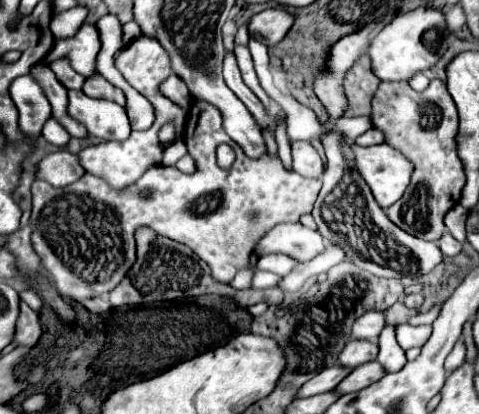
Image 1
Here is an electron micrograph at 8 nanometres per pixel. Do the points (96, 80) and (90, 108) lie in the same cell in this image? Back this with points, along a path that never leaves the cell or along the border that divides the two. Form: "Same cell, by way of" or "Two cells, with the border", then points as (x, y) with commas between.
Two cells, with the border (82, 90), (83, 93), (87, 95), (87, 97), (115, 102), (118, 105), (122, 105), (122, 107), (126, 107)

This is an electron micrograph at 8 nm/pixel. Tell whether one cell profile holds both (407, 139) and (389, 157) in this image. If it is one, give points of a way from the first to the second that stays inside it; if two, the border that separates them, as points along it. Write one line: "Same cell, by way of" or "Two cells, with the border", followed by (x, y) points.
Two cells, with the border (386, 142), (403, 153), (414, 165), (412, 179), (405, 194), (386, 210)

